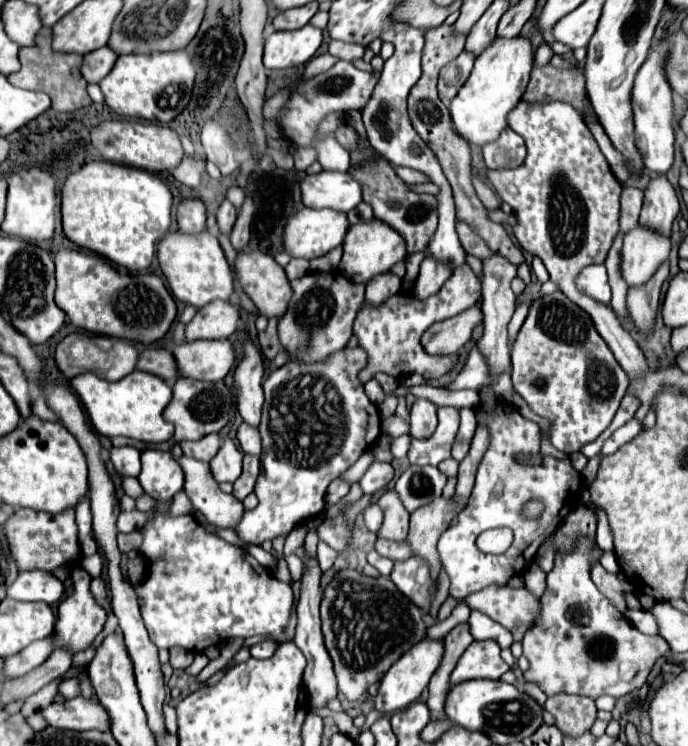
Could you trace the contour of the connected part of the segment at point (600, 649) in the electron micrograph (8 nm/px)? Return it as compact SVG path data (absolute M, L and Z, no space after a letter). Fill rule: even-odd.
M581 544L581 548L577 548L577 552L573 552L571 556L555 556L555 566L547 574L547 590L541 596L539 616L535 620L535 626L529 628L523 638L523 656L529 660L529 670L523 672L523 678L537 682L547 696L565 692L589 698L599 698L603 694L621 698L647 680L647 674L651 672L655 660L669 652L669 644L661 636L641 634L625 620L619 608L599 592L589 576L587 550L589 544Z

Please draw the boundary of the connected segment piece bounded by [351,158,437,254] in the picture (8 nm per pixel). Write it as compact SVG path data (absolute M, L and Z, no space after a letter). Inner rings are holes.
M383 158L373 164L363 164L363 168L351 168L351 172L353 176L357 176L357 180L361 180L363 202L371 204L377 220L385 222L403 236L407 244L407 254L425 250L425 244L429 244L429 236L437 228L437 200L433 200L431 194L411 192L405 182L395 174L393 166Z

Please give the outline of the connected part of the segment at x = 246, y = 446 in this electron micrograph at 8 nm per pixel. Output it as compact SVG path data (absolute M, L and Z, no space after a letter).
M241 424L239 432L237 432L237 438L239 438L241 450L245 454L261 456L261 438L259 438L259 432L255 428L249 428L247 424Z

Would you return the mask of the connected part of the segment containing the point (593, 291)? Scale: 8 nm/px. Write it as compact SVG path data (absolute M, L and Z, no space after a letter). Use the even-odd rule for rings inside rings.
M595 264L581 270L581 276L577 278L577 286L587 296L593 296L595 300L601 300L605 304L611 302L611 286L607 280L607 268L605 264Z

